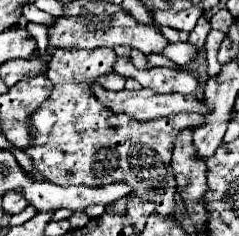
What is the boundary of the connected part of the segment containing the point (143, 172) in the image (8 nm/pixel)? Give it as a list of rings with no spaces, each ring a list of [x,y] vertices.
[[[112,48],[98,50],[54,50],[52,60],[48,62],[46,76],[54,84],[52,94],[42,102],[42,106],[34,112],[30,126],[34,126],[34,146],[28,150],[34,166],[54,184],[58,186],[106,186],[112,182],[124,182],[132,188],[132,194],[144,202],[154,202],[158,214],[174,214],[174,194],[176,182],[172,176],[170,154],[174,148],[174,140],[182,130],[196,130],[204,124],[204,116],[198,114],[172,114],[164,118],[154,118],[148,122],[132,120],[126,114],[116,114],[94,96],[92,84],[98,82],[100,76],[114,72],[116,54]]]

